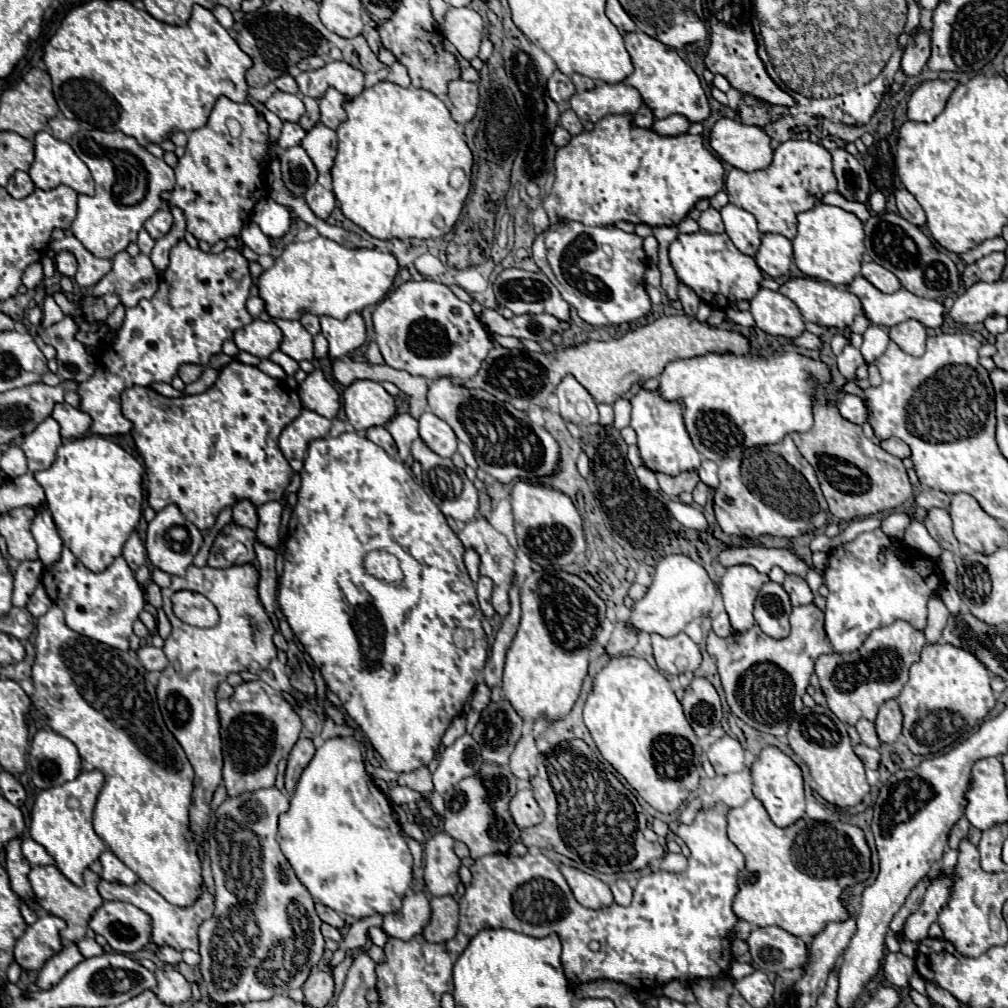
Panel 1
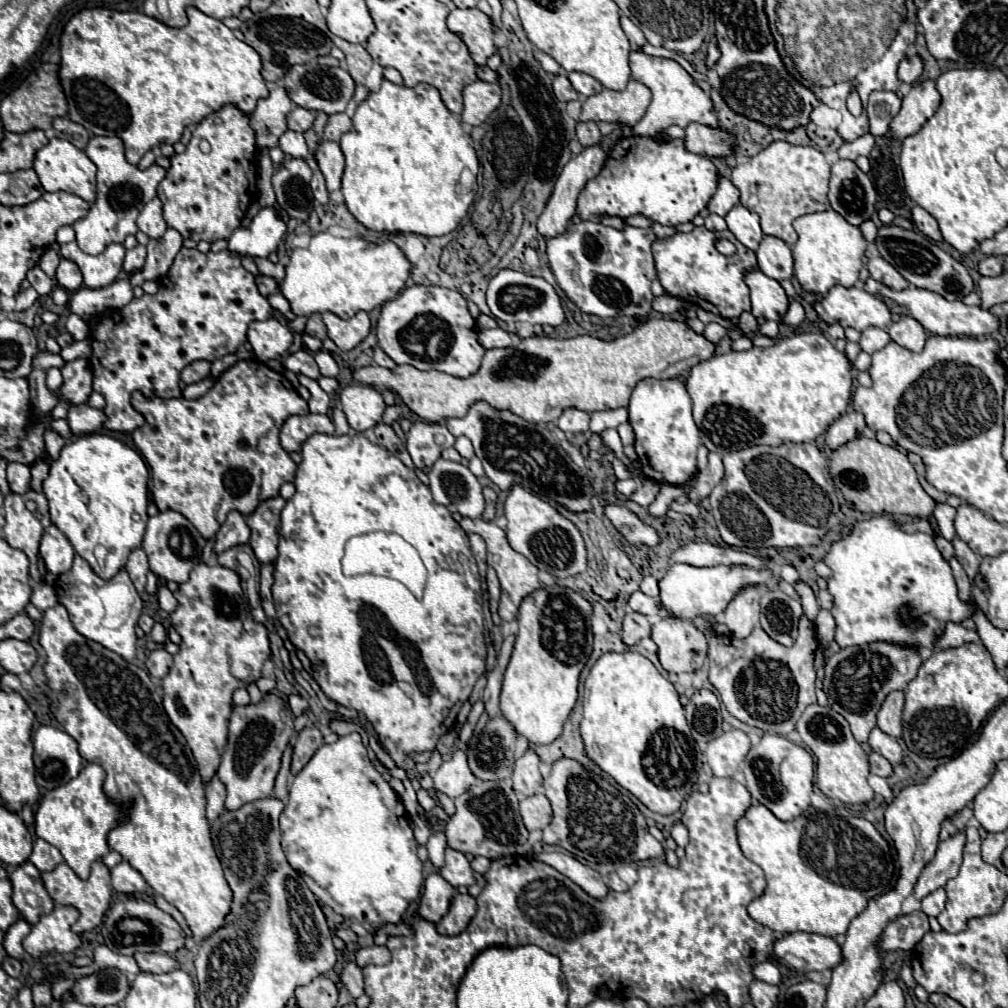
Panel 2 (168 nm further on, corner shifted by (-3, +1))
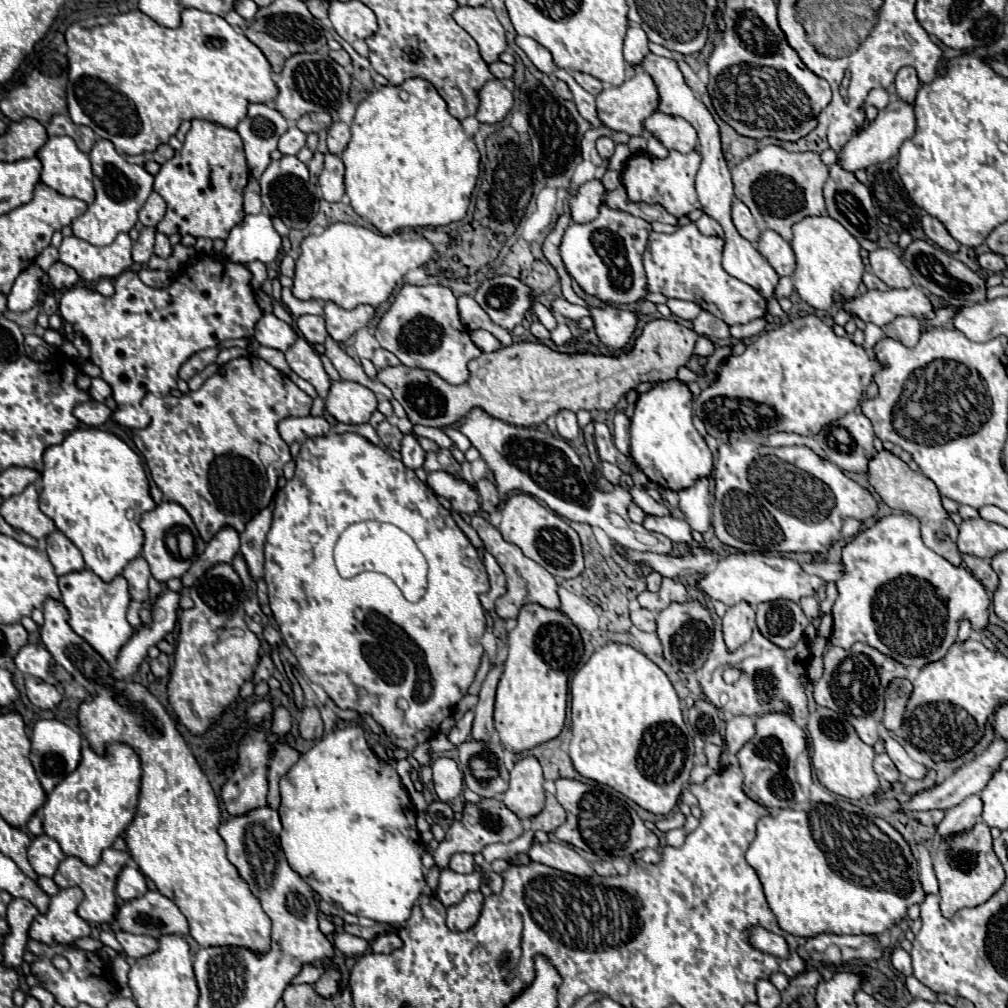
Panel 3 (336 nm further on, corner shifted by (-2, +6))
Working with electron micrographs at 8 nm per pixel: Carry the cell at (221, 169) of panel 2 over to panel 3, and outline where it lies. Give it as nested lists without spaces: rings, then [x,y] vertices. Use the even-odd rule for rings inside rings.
[[[194,120],[186,134],[182,150],[162,164],[154,180],[154,190],[166,200],[166,216],[158,224],[158,232],[190,234],[194,238],[222,238],[226,240],[230,228],[242,220],[242,192],[248,184],[250,170],[246,164],[242,138],[236,130],[208,122]]]

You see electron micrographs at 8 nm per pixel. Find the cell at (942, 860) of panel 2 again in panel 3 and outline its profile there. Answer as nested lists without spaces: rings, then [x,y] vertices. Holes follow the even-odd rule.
[[[970,796],[964,802],[960,802],[954,808],[946,810],[944,820],[938,824],[938,834],[942,838],[950,838],[962,832],[968,832],[978,822],[978,816],[982,814],[982,800],[980,796]]]

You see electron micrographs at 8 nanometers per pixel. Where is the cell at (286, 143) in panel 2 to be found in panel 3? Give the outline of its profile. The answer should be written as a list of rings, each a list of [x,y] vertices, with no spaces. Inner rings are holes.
[[[290,126],[288,132],[284,132],[280,136],[280,142],[278,142],[278,150],[282,154],[298,154],[298,150],[306,144],[306,134],[300,132],[296,126]]]

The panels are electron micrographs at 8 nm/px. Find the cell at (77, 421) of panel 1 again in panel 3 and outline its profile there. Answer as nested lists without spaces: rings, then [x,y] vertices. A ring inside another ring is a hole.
[[[88,400],[88,402],[82,402],[74,408],[74,416],[86,424],[86,426],[102,426],[108,416],[112,414],[112,410],[102,404],[102,402],[96,402],[96,400]]]

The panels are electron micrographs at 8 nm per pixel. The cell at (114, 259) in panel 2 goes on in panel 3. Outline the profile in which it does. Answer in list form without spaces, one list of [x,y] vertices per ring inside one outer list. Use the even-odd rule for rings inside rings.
[[[118,234],[112,244],[102,248],[68,236],[60,246],[60,262],[72,266],[82,280],[98,282],[102,278],[116,278],[134,264],[130,248],[132,240],[128,234]]]

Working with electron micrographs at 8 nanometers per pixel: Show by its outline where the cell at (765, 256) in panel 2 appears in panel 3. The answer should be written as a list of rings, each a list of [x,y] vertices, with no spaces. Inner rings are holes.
[[[764,230],[760,234],[756,250],[772,264],[772,268],[778,272],[778,276],[790,276],[796,268],[796,256],[786,240],[782,240],[780,234],[774,230]]]

